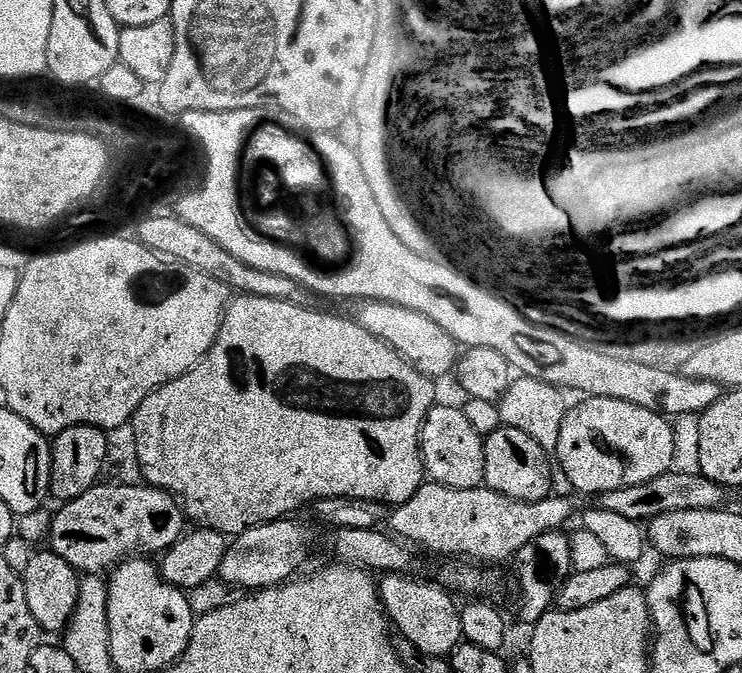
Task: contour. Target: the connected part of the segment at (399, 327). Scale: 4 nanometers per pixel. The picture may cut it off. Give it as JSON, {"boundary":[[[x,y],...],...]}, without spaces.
{"boundary":[[[365,300],[354,313],[355,319],[378,339],[384,340],[397,354],[408,360],[424,376],[437,378],[453,371],[458,359],[458,345],[440,326],[434,326],[430,318],[414,310],[406,310],[397,304],[387,304],[381,300]]]}

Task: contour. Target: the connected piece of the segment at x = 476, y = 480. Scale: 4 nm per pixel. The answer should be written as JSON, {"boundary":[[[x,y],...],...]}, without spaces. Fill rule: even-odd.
{"boundary":[[[440,402],[428,411],[420,431],[420,457],[424,460],[427,479],[433,484],[454,490],[470,490],[484,484],[484,437],[475,432],[474,426],[470,426],[463,407],[451,408]]]}

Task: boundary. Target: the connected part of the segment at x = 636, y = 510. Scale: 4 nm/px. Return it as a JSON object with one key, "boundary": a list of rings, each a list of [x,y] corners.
{"boundary":[[[669,470],[658,478],[650,478],[650,482],[605,492],[599,497],[598,504],[610,514],[622,514],[622,518],[637,522],[650,522],[662,514],[674,514],[674,510],[710,510],[721,507],[725,503],[724,495],[726,489],[723,484],[715,484],[700,473],[680,474]]]}

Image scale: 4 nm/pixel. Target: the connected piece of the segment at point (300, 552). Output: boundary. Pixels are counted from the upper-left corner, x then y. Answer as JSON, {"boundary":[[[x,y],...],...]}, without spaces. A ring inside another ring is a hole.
{"boundary":[[[296,518],[259,524],[257,528],[246,530],[229,543],[218,576],[236,588],[248,588],[244,590],[275,588],[291,581],[299,573],[296,571],[307,562],[311,548],[312,532],[306,525],[299,524]]]}

